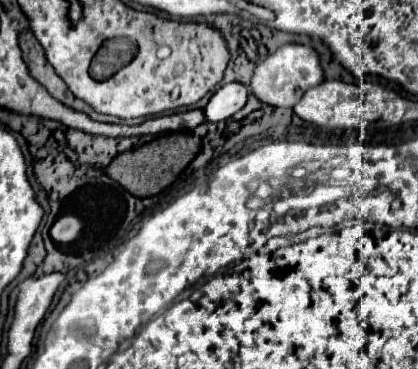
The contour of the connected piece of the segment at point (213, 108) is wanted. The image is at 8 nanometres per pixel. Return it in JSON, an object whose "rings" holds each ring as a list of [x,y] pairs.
{"rings":[[[225,84],[223,88],[219,88],[209,104],[205,106],[205,120],[209,122],[221,122],[221,120],[227,120],[229,116],[233,116],[235,112],[239,112],[245,102],[247,102],[247,88],[243,84]]]}

